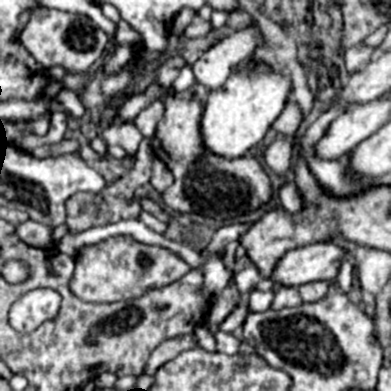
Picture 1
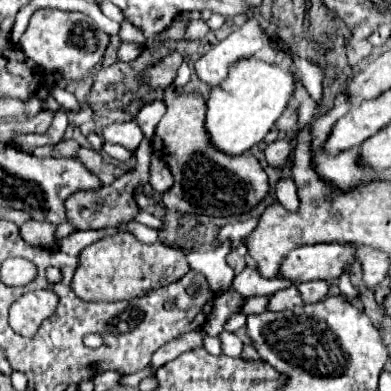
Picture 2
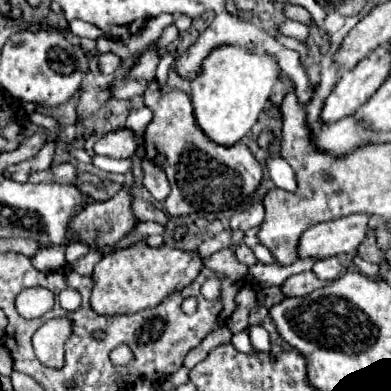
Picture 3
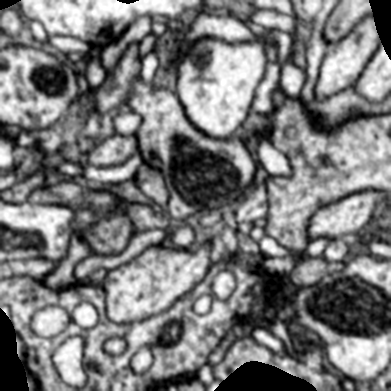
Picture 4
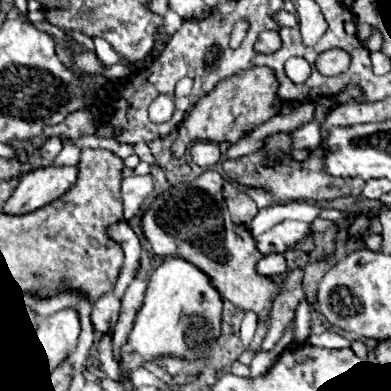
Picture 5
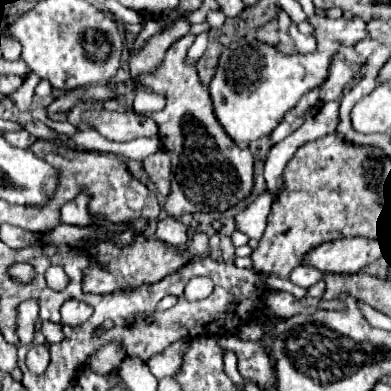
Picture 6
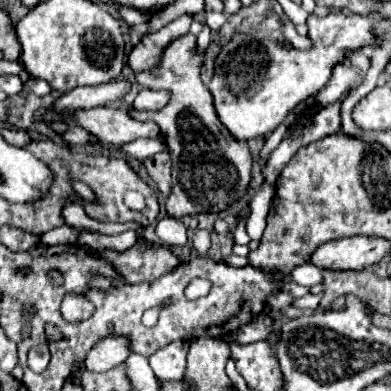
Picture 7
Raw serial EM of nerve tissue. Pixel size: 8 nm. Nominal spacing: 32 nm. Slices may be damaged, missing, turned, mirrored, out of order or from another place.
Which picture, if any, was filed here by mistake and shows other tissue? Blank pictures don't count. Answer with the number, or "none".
none

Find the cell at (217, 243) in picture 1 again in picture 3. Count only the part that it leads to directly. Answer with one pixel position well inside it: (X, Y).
(252, 218)

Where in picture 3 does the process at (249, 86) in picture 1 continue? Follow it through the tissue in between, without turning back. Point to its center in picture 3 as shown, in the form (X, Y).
(229, 96)

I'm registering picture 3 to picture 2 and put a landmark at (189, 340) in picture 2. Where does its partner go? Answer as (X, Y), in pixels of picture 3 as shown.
(214, 339)

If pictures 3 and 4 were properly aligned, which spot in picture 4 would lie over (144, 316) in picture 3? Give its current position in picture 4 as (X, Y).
(160, 321)

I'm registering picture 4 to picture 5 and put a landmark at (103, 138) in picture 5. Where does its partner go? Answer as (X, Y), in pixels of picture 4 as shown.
(285, 259)

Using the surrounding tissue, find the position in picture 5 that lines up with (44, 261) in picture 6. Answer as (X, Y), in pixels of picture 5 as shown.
(314, 81)

